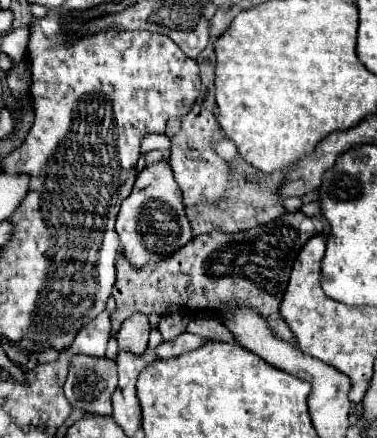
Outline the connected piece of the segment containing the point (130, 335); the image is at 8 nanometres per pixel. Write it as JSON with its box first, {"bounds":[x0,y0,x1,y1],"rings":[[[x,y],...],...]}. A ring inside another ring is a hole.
{"bounds":[118,313,150,353],"rings":[[[136,313],[128,317],[128,321],[122,323],[118,331],[118,347],[130,349],[132,353],[144,353],[146,343],[148,343],[148,333],[150,333],[148,315]]]}

